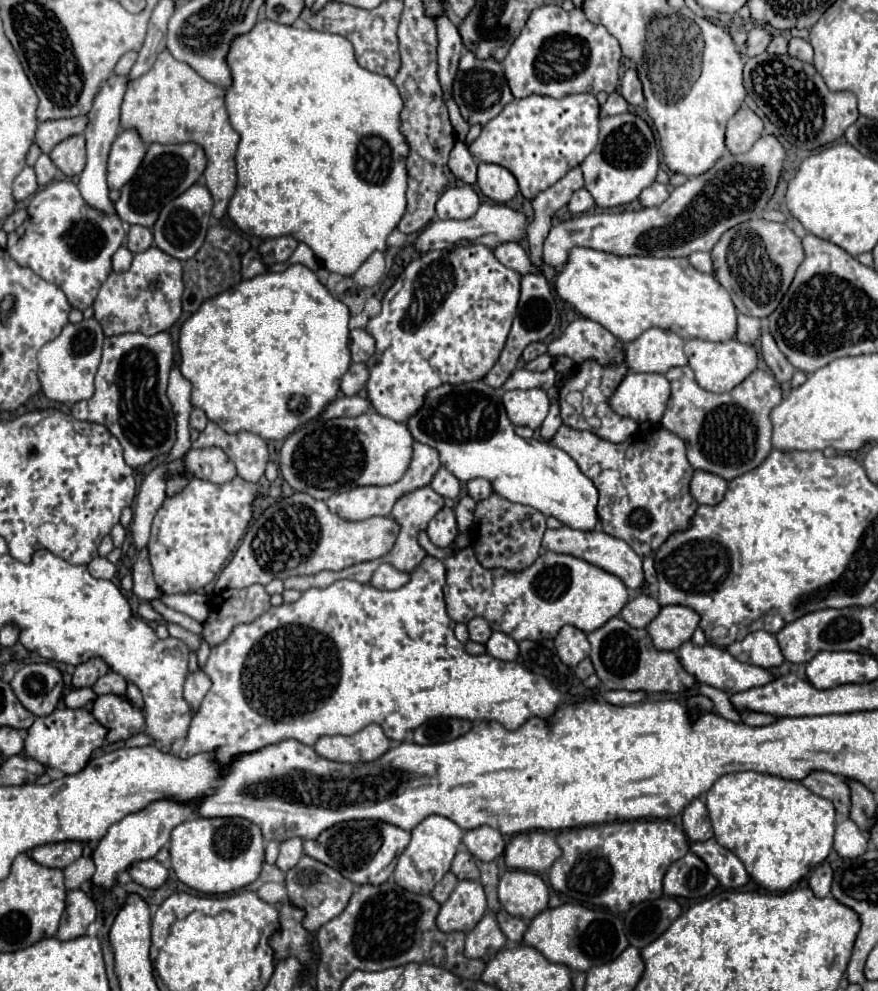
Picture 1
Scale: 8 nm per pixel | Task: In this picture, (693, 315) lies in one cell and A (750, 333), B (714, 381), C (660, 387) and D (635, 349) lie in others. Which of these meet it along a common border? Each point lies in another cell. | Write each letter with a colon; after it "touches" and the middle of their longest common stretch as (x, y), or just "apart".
A: touches (737, 325)
B: touches (710, 341)
C: apart
D: touches (662, 329)

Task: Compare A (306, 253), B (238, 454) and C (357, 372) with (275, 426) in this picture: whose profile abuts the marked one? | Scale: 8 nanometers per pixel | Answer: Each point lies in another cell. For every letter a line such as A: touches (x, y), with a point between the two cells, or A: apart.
A: touches (303, 264)
B: touches (239, 431)
C: touches (342, 377)

